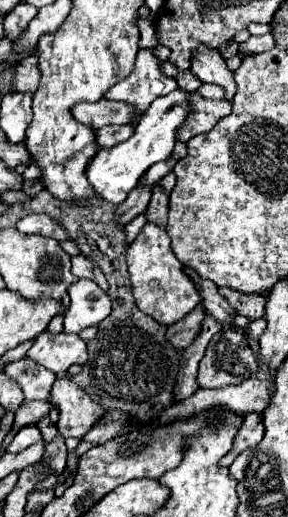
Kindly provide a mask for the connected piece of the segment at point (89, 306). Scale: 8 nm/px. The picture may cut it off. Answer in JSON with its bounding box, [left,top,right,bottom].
[64,280,112,332]

